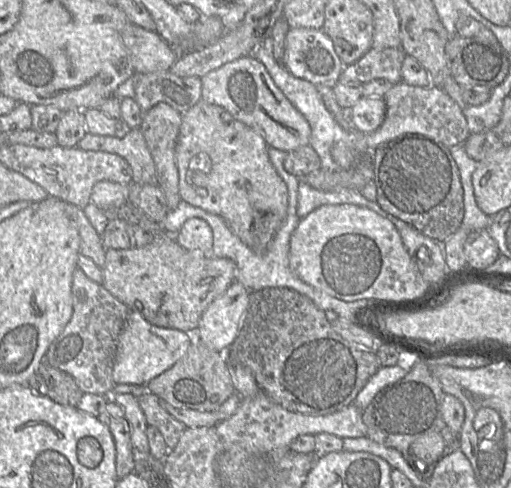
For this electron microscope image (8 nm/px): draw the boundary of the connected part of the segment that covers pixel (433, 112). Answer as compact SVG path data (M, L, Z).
M401 80L383 98L386 114L382 124L375 131L364 134L364 141L370 151L404 134L423 134L446 147L464 144L470 135L463 110L439 86L412 86Z

